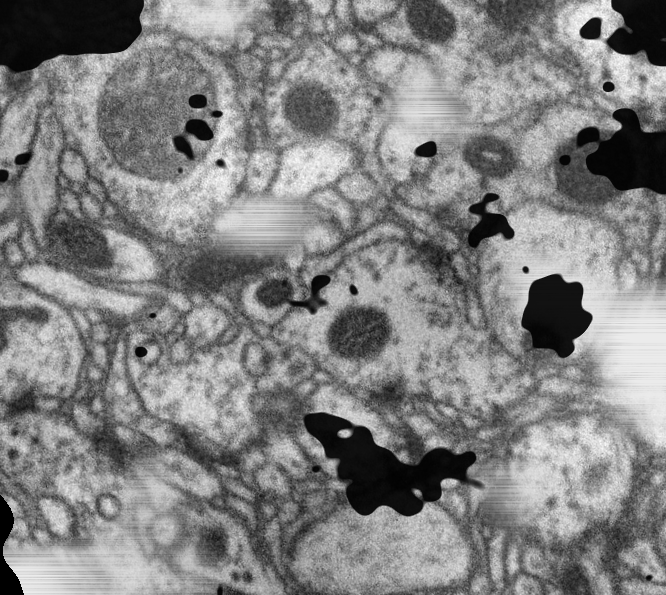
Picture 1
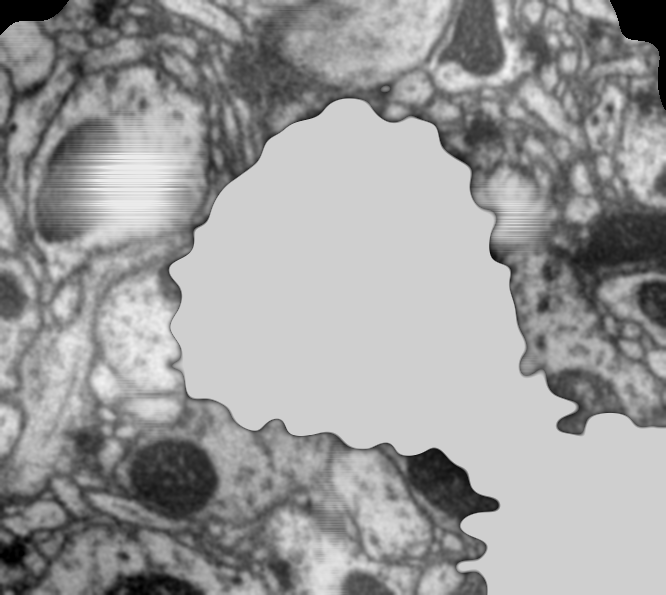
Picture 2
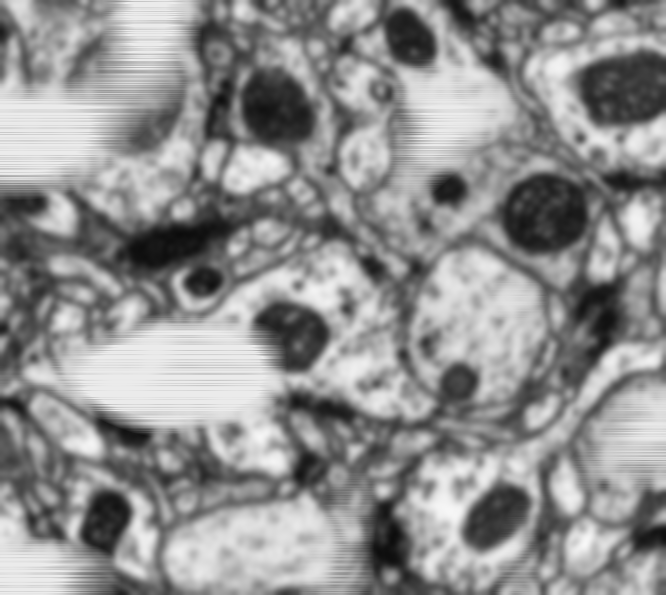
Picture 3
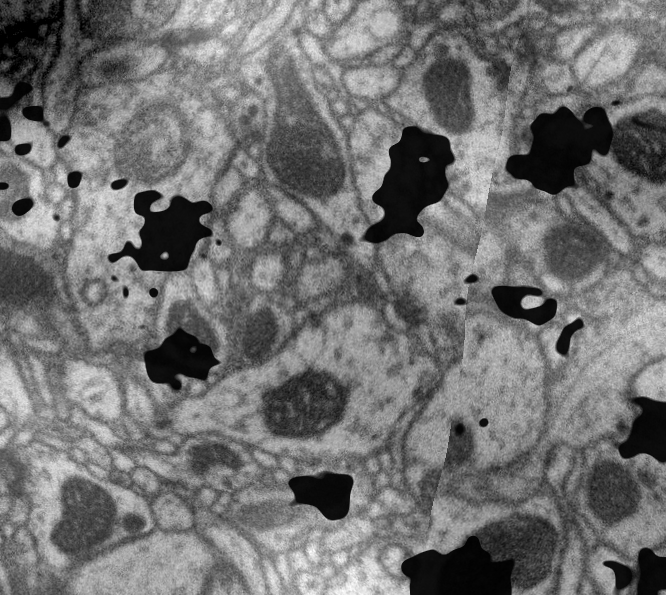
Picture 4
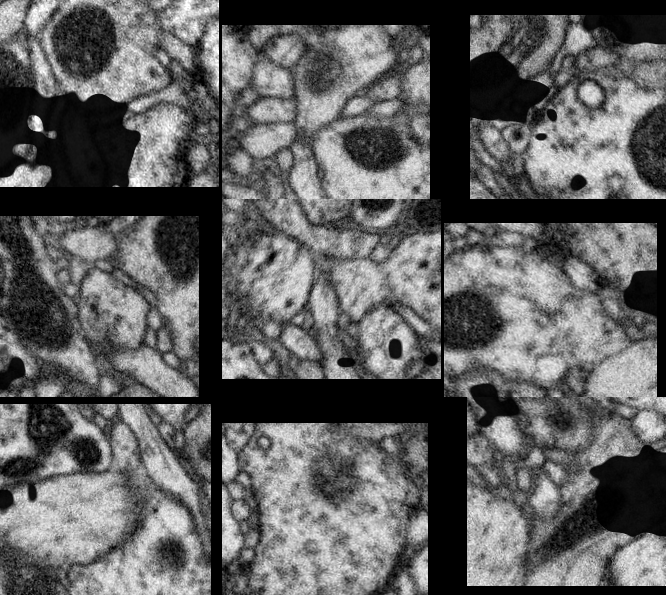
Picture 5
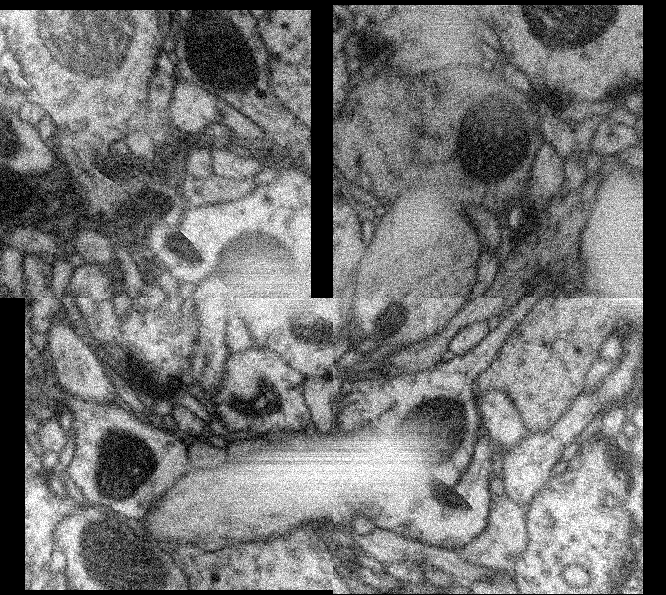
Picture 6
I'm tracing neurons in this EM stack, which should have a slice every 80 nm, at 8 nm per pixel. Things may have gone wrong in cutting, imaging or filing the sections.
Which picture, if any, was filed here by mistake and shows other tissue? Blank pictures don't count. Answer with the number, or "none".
none

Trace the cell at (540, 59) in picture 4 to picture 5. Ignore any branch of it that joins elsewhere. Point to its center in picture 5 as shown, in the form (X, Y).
(270, 81)

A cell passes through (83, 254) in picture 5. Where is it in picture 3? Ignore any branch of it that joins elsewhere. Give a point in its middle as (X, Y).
(359, 10)

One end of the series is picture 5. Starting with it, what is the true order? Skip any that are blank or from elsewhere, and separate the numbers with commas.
5, 4, 2, 6, 3, 1

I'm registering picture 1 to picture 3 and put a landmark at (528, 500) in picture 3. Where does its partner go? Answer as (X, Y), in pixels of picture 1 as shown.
(623, 454)

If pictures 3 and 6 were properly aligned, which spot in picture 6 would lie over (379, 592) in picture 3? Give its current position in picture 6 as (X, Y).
(361, 540)

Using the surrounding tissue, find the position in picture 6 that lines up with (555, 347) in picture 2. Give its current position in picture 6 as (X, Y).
(74, 94)

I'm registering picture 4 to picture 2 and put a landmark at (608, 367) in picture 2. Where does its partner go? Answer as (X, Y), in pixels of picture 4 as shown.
(94, 175)

